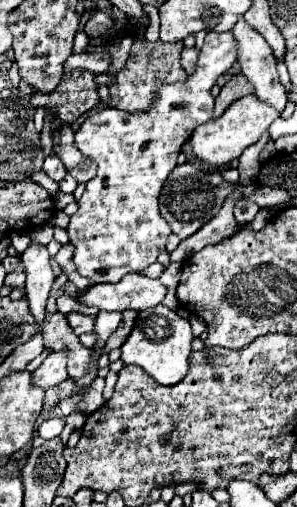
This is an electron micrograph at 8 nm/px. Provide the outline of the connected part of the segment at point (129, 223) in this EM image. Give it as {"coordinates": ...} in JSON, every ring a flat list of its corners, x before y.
{"coordinates":[[208,32,208,34,206,34,206,40,204,40,204,46,202,46,200,52,198,52,198,62,196,62,194,72,192,72,184,82,172,82,172,84,164,84,162,88,158,88,158,90,154,92,150,110,146,110,146,112,124,112,124,110,120,110,120,108,104,108,104,110,100,110,100,112,94,112,92,116,88,116,88,118,84,120,84,124,80,124,80,128,74,132,74,146,76,146,84,156,92,158,92,160,98,164,98,174,96,174,92,180,86,182,86,192,84,192,82,198,78,200,78,212,70,216,70,224,68,224,68,228,66,228,68,238,70,238,70,244,74,246,74,264,76,264,76,270,80,272,80,276,86,276,86,278,92,280,92,282,118,282,126,272,142,272,144,268,148,268,150,264,156,262,158,254,166,248,166,238,172,234,170,224,168,224,168,222,162,218,162,214,160,214,158,196,160,196,162,184,166,182,166,178,168,178,170,172,174,170,176,158,178,158,178,154,180,154,180,150,182,150,182,144,190,138,190,134,194,132,194,128,200,126,200,124,204,124,204,122,208,122,208,120,212,118,212,112,214,112,214,98,212,98,210,90,212,90,212,86,216,84,218,76,226,74,226,72,232,68,234,62,236,62,236,44,234,44,232,32,222,32,222,34,220,34,220,32]]}

